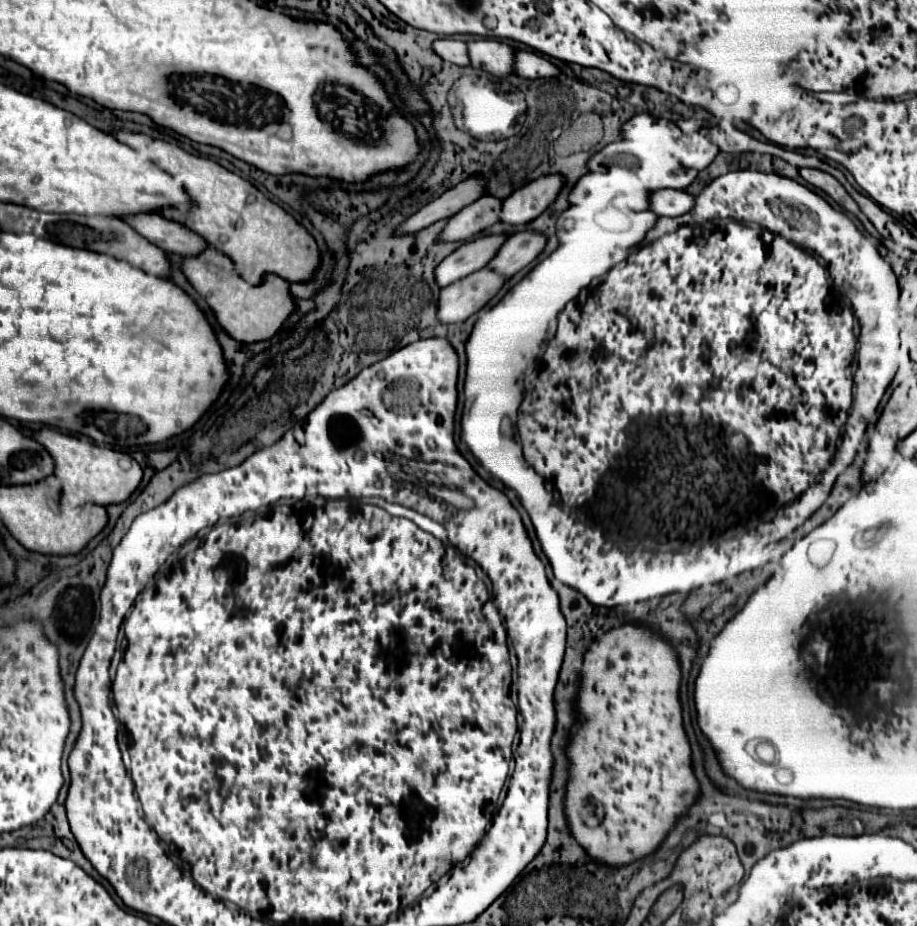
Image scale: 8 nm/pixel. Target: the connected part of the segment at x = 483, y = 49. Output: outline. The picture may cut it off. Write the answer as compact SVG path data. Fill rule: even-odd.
M480 39L470 41L470 59L472 67L480 67L496 77L506 77L514 73L514 49L498 39Z

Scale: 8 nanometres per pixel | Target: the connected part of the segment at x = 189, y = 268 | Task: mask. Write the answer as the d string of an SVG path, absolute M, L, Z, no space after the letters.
M186 257L182 271L188 277L188 281L196 287L196 291L210 303L212 311L216 313L218 323L236 341L256 343L256 341L274 337L282 329L282 323L296 309L292 295L290 295L290 283L276 275L264 275L262 285L250 285L250 283L240 281L236 275L226 275L218 271L210 273L206 263L202 263L202 259L198 257Z

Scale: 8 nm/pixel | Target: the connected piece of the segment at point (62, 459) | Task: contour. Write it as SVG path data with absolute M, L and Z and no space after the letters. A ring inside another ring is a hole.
M42 429L40 433L34 435L36 441L40 441L50 455L56 461L56 477L62 483L62 507L82 507L86 503L94 505L116 505L124 503L140 485L142 481L142 467L128 455L108 449L108 447L98 447L88 439L78 439L74 435L64 435L56 429ZM120 461L128 461L130 465L124 469Z

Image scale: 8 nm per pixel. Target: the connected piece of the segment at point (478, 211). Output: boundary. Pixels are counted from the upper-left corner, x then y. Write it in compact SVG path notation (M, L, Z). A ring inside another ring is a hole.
M484 195L466 209L458 211L454 217L450 217L448 225L442 231L444 241L466 241L484 231L486 227L494 225L500 219L502 211L502 199Z

